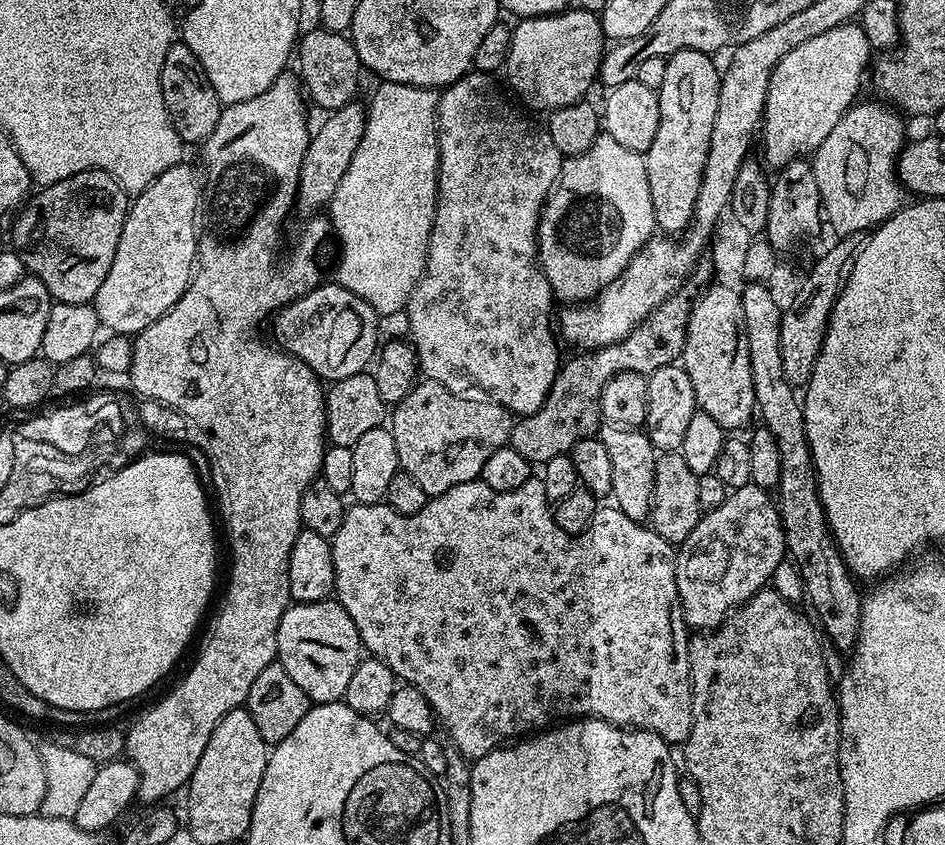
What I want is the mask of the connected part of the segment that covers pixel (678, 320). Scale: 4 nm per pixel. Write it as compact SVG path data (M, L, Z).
M685 286L666 302L662 302L662 306L655 308L633 332L626 334L626 338L601 348L581 351L573 360L565 359L560 365L560 371L556 373L556 380L552 383L546 402L542 402L542 406L534 414L517 419L513 423L510 447L518 450L518 454L522 454L522 458L526 458L533 466L543 466L550 458L569 455L579 440L593 439L602 427L600 399L602 390L606 382L610 382L610 378L623 372L637 372L648 376L654 370L662 366L670 366L681 359L694 303L694 292L692 296L690 288Z

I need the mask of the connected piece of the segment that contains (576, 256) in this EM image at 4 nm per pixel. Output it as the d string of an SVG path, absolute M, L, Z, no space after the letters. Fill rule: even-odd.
M606 134L597 136L587 150L578 153L577 156L567 157L567 159L561 163L560 179L545 203L544 211L540 213L540 228L536 232L538 259L540 261L540 269L543 270L545 278L548 279L552 287L553 297L555 297L557 301L565 300L563 302L565 305L576 306L581 302L588 302L599 296L601 287L610 282L614 282L614 278L621 276L625 268L628 267L629 262L633 260L637 252L644 247L645 242L653 239L655 228L656 211L654 210L654 202L650 198L650 182L646 174L644 156L634 150L626 150L626 146L620 145L619 142L614 142L614 138L610 138Z

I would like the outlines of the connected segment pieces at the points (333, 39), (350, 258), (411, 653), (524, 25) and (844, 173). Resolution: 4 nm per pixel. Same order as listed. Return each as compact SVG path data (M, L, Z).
M319 26L305 31L298 40L298 56L300 52L299 79L306 89L307 95L323 110L341 108L353 103L356 83L360 80L362 65L354 50L351 39L343 32L331 32Z
M409 84L379 85L381 88L372 96L372 105L367 105L366 130L362 134L362 142L358 142L358 150L354 150L354 158L350 158L350 166L346 174L342 174L342 182L338 182L338 190L330 201L332 216L330 224L334 229L334 236L340 239L340 265L336 268L335 283L341 284L346 290L358 294L381 317L392 316L395 312L405 311L410 294L415 290L416 283L422 278L426 258L428 257L428 239L432 233L432 220L436 217L436 174L440 170L440 152L436 148L436 102L437 93L430 88L419 88Z
M479 479L462 482L458 486L454 486L454 490L446 490L446 494L431 497L417 513L412 513L409 516L396 512L387 502L379 504L353 503L344 513L342 526L338 526L338 534L330 537L330 543L332 546L332 561L334 562L334 578L336 579L334 596L344 607L346 614L350 614L350 622L354 622L354 626L358 630L361 645L367 651L369 648L372 651L369 653L375 659L381 660L386 666L390 666L392 673L405 685L420 691L426 698L426 702L430 702L435 719L439 723L440 720L444 723L444 728L448 731L449 736L447 739L469 761L480 760L486 754L490 754L496 748L501 747L509 738L520 738L529 730L544 730L553 722L564 722L569 718L591 718L630 728L642 728L646 732L658 734L669 746L683 745L684 741L688 739L690 726L692 725L692 675L690 674L690 654L688 653L690 629L684 622L684 608L680 605L680 595L676 585L676 548L669 544L666 538L662 538L657 532L653 532L651 527L641 526L637 521L626 518L626 514L622 514L622 510L618 510L614 506L608 506L608 508L604 508L604 506L597 507L588 529L585 532L579 532L576 536L571 536L562 531L554 522L552 508L546 498L544 483L540 479L527 480L523 486L518 486L518 490L506 490L505 492L490 490L490 486L486 486L483 480Z
M579 6L569 7L553 16L530 16L512 28L512 41L508 51L508 84L520 95L519 103L525 109L537 108L541 114L553 108L569 108L585 99L584 91L591 86L600 68L600 57L606 51L606 37L597 13L588 12Z
M875 103L853 104L816 147L810 160L827 227L829 224L840 238L875 229L902 207L896 162L906 143L904 124L887 103Z

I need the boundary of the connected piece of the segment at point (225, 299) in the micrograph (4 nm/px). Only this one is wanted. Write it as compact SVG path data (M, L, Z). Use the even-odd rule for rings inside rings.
M282 74L266 90L262 90L262 94L258 94L258 98L246 98L246 102L238 102L237 104L229 104L227 106L221 107L220 117L218 118L218 126L214 126L214 130L211 132L211 134L209 134L208 139L203 141L202 144L202 149L204 148L204 172L202 168L202 204L206 211L203 213L202 227L199 229L198 232L198 239L196 241L196 263L192 270L192 278L188 281L188 289L182 294L182 298L178 298L178 302L174 307L172 307L169 312L167 312L166 314L162 314L162 318L158 318L150 326L146 326L146 330L135 333L134 339L131 341L132 361L130 362L130 366L128 367L126 376L127 379L132 379L133 390L136 391L138 395L140 395L138 397L143 398L144 400L155 400L160 404L164 404L168 408L175 409L178 414L184 416L184 420L188 427L186 432L187 438L189 437L190 439L192 439L193 442L197 444L195 447L199 449L199 451L204 452L208 461L212 463L212 488L214 489L214 493L216 492L217 502L220 503L220 512L222 515L224 515L224 532L226 535L228 535L228 548L230 551L232 551L232 569L230 569L228 572L228 585L226 585L224 588L224 601L222 601L220 604L220 613L217 614L216 621L214 621L212 624L212 636L208 636L205 638L204 645L201 646L200 653L198 653L196 656L196 661L194 661L193 664L189 666L188 673L186 673L184 676L184 681L182 681L181 684L178 685L177 688L169 694L169 696L164 696L161 698L160 701L157 702L157 704L150 705L149 708L146 709L145 712L142 713L141 716L138 717L132 725L129 726L129 728L126 728L126 735L124 737L124 752L126 753L126 759L128 763L133 764L134 767L138 770L138 774L140 775L140 781L138 782L138 790L136 791L136 795L138 797L139 803L144 803L144 806L150 806L153 805L155 802L163 801L160 800L163 798L163 796L168 796L171 794L171 792L178 791L179 788L181 791L181 789L183 789L185 785L187 785L189 778L192 777L192 775L194 774L194 770L198 766L198 758L202 758L202 750L206 750L206 742L210 742L210 734L214 734L214 726L217 724L217 722L219 722L219 720L222 719L222 717L225 716L226 713L228 713L230 710L241 707L241 705L243 705L245 701L247 701L248 695L250 694L250 686L254 686L254 678L258 678L258 674L262 674L262 670L266 670L266 666L270 666L276 660L278 622L282 622L282 614L286 609L288 609L288 607L290 607L290 601L292 600L292 595L290 594L290 578L288 577L288 563L290 562L290 550L294 550L294 542L296 541L296 539L298 538L298 534L302 530L302 525L300 523L300 503L302 502L302 494L305 492L305 490L308 489L308 487L310 487L313 480L319 477L320 467L322 466L322 458L324 457L324 449L326 447L326 414L324 413L324 398L326 395L326 388L325 385L322 383L320 377L316 375L316 372L314 370L310 370L310 366L306 362L302 362L300 359L297 358L297 356L291 356L288 352L281 350L279 347L273 346L271 343L269 343L270 345L263 344L263 342L260 341L258 337L256 337L256 331L259 330L260 323L262 323L268 315L269 319L269 317L271 317L273 314L279 312L280 309L284 307L284 305L290 304L292 303L292 301L298 299L300 296L304 296L307 294L307 292L312 291L312 289L320 287L322 283L322 277L320 277L320 268L318 265L316 265L316 251L319 250L320 243L322 243L323 240L327 238L327 236L330 236L329 221L325 219L325 217L323 220L323 218L320 217L320 214L313 215L316 217L314 217L313 220L305 226L304 233L302 233L301 236L297 238L296 245L294 245L293 248L289 250L288 256L280 256L280 227L283 226L284 219L287 218L288 211L290 211L292 208L292 203L294 205L297 203L298 193L300 191L300 171L302 170L302 162L304 161L304 155L306 154L306 150L308 149L308 141L310 139L308 116L306 113L304 113L304 100L306 104L306 96L305 93L302 91L301 81L297 79L295 75L292 75L293 77L288 75L289 74Z

